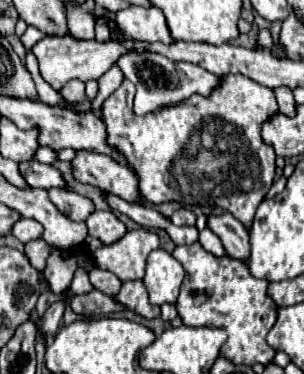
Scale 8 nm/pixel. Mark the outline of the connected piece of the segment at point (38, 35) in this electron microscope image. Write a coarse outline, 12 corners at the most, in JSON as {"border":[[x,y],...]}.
{"border":[[28,27],[20,39],[26,49],[34,47],[42,37],[40,29]]}

